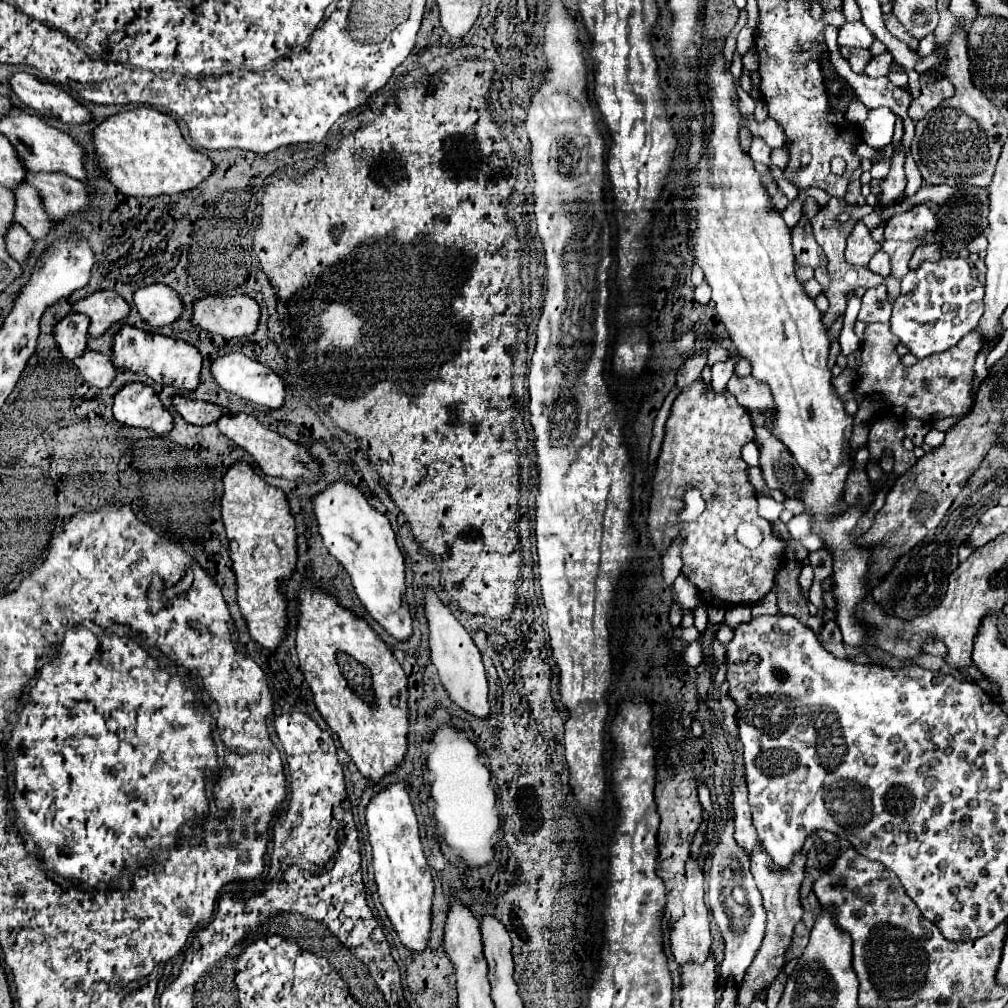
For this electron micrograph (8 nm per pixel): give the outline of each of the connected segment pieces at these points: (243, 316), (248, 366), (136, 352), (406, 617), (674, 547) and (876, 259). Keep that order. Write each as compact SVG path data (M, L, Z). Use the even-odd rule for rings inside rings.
M205 296L193 300L191 324L225 338L243 338L255 332L259 306L249 296Z
M231 352L225 356L217 356L211 360L211 376L213 380L227 392L233 392L245 400L251 400L259 406L265 408L281 408L283 400L285 400L285 386L281 382L281 378L265 364L261 364L259 360L253 360L241 352Z
M121 326L113 336L113 364L131 372L145 374L157 384L175 386L179 390L195 390L201 372L201 354L195 346L157 332L145 332L137 326Z
M337 480L333 484L329 484L325 490L317 492L311 496L311 506L313 506L313 514L319 526L319 534L323 538L325 548L331 552L331 556L341 562L341 566L347 570L347 574L351 576L355 594L359 596L361 604L367 608L367 612L399 642L407 640L413 632L411 628L411 614L409 614L409 604L407 600L403 600L405 596L405 562L401 556L401 550L395 542L395 532L389 524L389 520L377 512L371 504L365 492L361 492L357 486L353 486L349 480Z
M679 534L677 538L673 538L673 542L669 544L669 548L663 552L663 578L665 582L671 586L673 580L679 576L681 572L681 550L685 546L685 538Z
M879 250L879 252L871 258L871 262L867 264L867 268L869 268L871 272L881 274L881 276L889 276L889 256L887 256L883 250Z

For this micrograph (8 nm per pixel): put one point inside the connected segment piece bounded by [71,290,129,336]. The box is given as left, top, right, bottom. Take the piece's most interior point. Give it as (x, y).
(104, 307)

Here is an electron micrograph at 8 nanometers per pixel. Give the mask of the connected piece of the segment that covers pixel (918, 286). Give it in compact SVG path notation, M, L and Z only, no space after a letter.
M943 258L941 262L921 262L917 270L901 280L901 294L893 302L891 332L913 356L927 358L953 348L965 334L977 328L983 314L983 284L971 276L967 260Z

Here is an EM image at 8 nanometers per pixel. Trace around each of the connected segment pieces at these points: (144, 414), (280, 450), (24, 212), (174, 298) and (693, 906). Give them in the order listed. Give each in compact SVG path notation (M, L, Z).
M129 382L113 396L113 414L125 426L151 428L157 434L173 428L171 412L163 408L155 390L141 382Z
M225 414L217 422L217 428L231 442L235 442L243 450L247 450L255 458L257 466L265 474L281 476L281 478L289 478L289 480L297 480L297 478L303 478L303 480L309 480L309 482L317 480L317 472L319 470L317 470L315 458L311 458L311 454L303 446L297 446L295 442L287 440L285 436L279 436L277 432L265 428L255 416L249 416L249 414Z
M25 182L25 186L17 186L17 190L13 190L13 196L17 198L17 206L13 212L15 222L21 224L35 240L43 238L53 222L45 214L37 190Z
M149 284L137 288L133 294L133 304L145 322L153 328L163 328L175 322L183 310L177 292L165 284Z
M689 860L687 862L687 886L683 890L683 904L685 904L685 914L677 920L677 924L673 926L673 932L671 932L671 954L673 954L673 960L677 962L679 970L689 964L689 962L695 962L695 964L701 964L709 958L709 952L711 952L711 934L709 934L709 910L703 902L703 872L699 868L697 862Z

